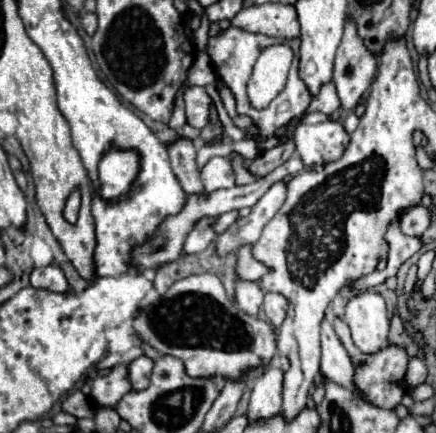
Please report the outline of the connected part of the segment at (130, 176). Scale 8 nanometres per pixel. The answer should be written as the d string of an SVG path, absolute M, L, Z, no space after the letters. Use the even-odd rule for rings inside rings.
M133 148L107 150L99 162L99 186L95 194L105 202L117 200L119 196L127 194L139 174L139 162L141 156Z

